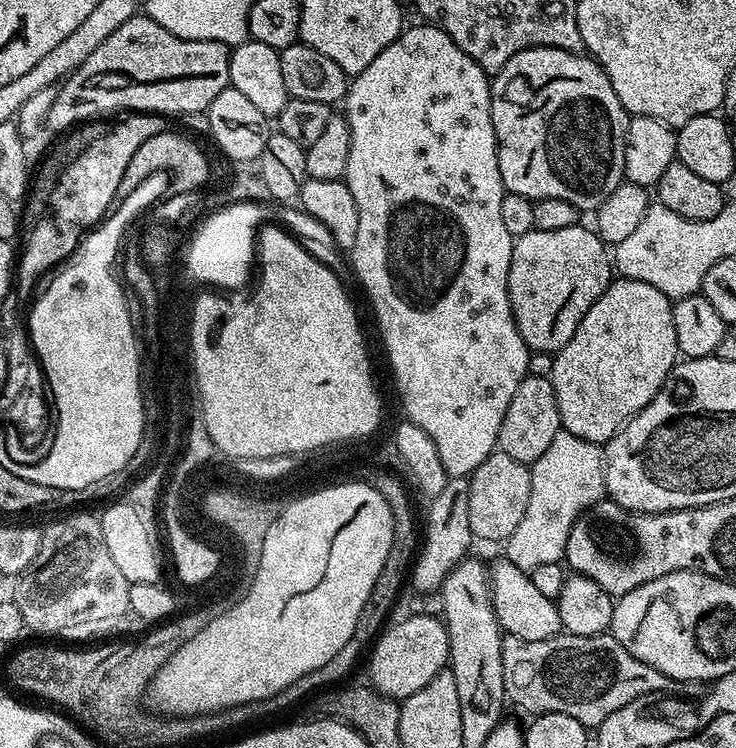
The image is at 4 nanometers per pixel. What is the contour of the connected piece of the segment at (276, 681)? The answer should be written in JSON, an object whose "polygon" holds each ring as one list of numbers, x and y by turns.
{"polygon":[[352,480,349,484,332,484,329,488,320,488,317,492,312,492,309,496,300,496,296,501,285,503,284,509,275,522,270,526,266,533,265,541,262,545,261,561,258,562,257,572,253,576,245,594,236,604,230,606,224,614,214,618,208,626,198,630,194,638,190,638,183,646,168,659,159,670,152,675,150,685,150,700,152,696,151,707,157,713,163,714,168,718,183,718,185,716,204,716,208,712,221,712,224,708,233,708,249,704,255,700,268,700,274,694,286,690,298,678,326,666,346,642,354,634,358,626,360,616,364,612,364,607,368,601,368,595,374,590,374,582,378,582,378,574,382,574,386,558,392,549,394,542,394,526,398,522,398,516,392,513,392,504,385,493,379,492,370,482,359,484]]}

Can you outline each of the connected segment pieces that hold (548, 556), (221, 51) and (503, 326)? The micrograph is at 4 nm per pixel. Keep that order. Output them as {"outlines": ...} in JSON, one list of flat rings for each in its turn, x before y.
{"outlines":[[[561,430,554,434,554,442,550,447,530,465,530,502,526,506,526,514,522,522,510,534,508,540,503,541,503,555,514,566,518,566,523,572,531,573,538,566,546,566,546,562,561,563,565,559,564,551,566,542,570,538,570,530,579,516,583,516,587,509,593,508,605,499,606,489,604,487,604,454,599,444,591,444,574,434]],[[137,14,129,18,126,22,122,22,122,26,118,26,118,30,114,30,114,34,110,34,110,38,106,38,106,42,102,42,102,46,98,46,98,50,94,50,94,54,90,54,90,58,86,58,86,62,82,62,82,66,78,66,78,70,74,70,71,76,56,88,56,97,50,106,47,127,60,132,59,134,64,134,81,122,91,121,95,117,92,116,95,112,116,112,112,114,120,114,127,110,132,114,169,114,168,112,185,114,190,111,207,110,210,102,214,102,214,98,218,98,218,94,222,94,222,90,229,87,228,79,230,78,231,57,232,53,229,45,222,42,214,42,213,40,187,40,186,38,178,38,174,34,170,34,170,30,162,30,162,26,158,26,158,22,151,20,148,15]],[[419,23,414,25,413,28,411,26,405,27,401,31,399,38,394,42,390,42,390,46,386,46,386,50,382,50,382,54,378,54,378,58,374,58,374,62,370,62,370,66,366,66,366,70,362,70,358,75,351,77,348,92,344,95,342,101,342,115,350,126,350,158,346,162,346,170,342,179,347,184,350,194,354,194,354,206,358,206,358,238,354,238,354,246,350,250,350,256,352,256,352,268,356,271,356,276,360,279,360,284,364,287,364,292,368,295,373,310,376,311,376,320,380,323,380,336,384,339,385,350,388,351,388,364,392,367,393,374,396,375,396,388,400,391,401,402,404,403,405,413,403,415,410,422,414,422,416,426,422,426,422,430,426,430,426,434,430,434,430,438,434,438,434,446,438,446,442,466,448,472,449,477,463,476,468,478,471,477,475,468,482,466,482,462,491,452,497,451,496,439,498,438,498,430,502,426,502,418,506,418,506,406,510,406,510,398,514,398,514,390,518,390,518,386,524,381,525,376,529,375,528,358,530,353,526,342,522,342,522,334,518,334,518,326,514,322,514,314,510,306,510,294,508,293,508,271,510,270,514,237,507,232,502,222,502,202,505,190,502,174,498,174,496,135,494,134,494,122,492,121,492,86,489,73,485,72,482,66,478,66,478,62,474,62,474,58,470,58,470,54,466,54,459,48,450,38,450,34,446,34,434,24]]]}

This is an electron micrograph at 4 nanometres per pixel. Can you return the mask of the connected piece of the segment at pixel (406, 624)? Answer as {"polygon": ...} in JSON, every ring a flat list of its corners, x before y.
{"polygon":[[408,616,393,628,388,626,381,631,371,649,372,661,368,664,371,687,391,700,403,702,407,696,418,694,418,690,439,672,445,671,449,663,448,628,445,621,436,616]]}

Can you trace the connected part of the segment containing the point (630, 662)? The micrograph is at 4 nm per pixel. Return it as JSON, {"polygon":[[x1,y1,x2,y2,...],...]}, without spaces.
{"polygon":[[564,632,554,638,546,638,542,642,526,642,517,636,505,635,501,646,502,652,502,670,505,676,505,694,509,701,517,704,522,711,528,712,532,716,541,716,542,714,570,714,570,718,578,718,578,722,582,722,584,727,589,730,599,729,602,722,606,722,606,718,610,718,610,714,614,714,614,710,622,710,622,706,630,706,630,702,634,702,643,696,653,694,664,694,668,687,673,687,673,680,666,674,662,674,662,670,654,670,654,666,646,666,646,662,642,662,638,658,634,658,634,654,630,654,630,650,626,650,626,646,622,646,622,642,618,642,610,634,601,634,598,636,575,636,569,632]]}

